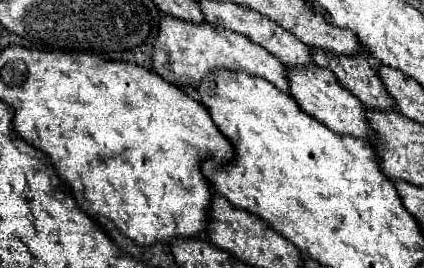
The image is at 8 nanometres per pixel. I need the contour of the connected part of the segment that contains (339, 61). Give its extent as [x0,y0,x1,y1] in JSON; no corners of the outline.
[310,48,394,110]

